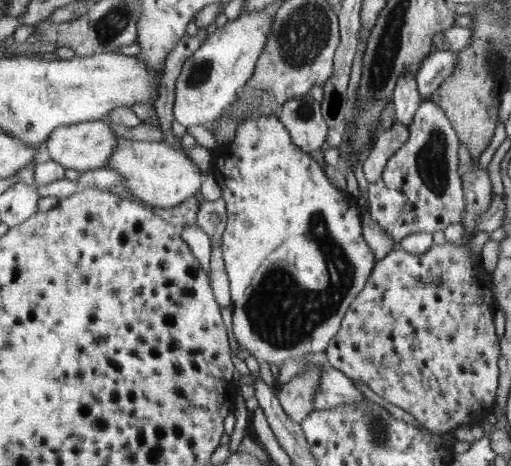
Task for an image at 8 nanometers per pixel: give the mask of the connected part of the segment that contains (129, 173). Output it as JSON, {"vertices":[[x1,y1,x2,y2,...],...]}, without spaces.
{"vertices":[[119,138,117,150,107,162,107,168,123,174,123,184,131,192,136,201,146,207,173,207,195,196,201,191,204,180,203,172,193,165,191,160,180,150,166,146,163,142,130,140]]}

